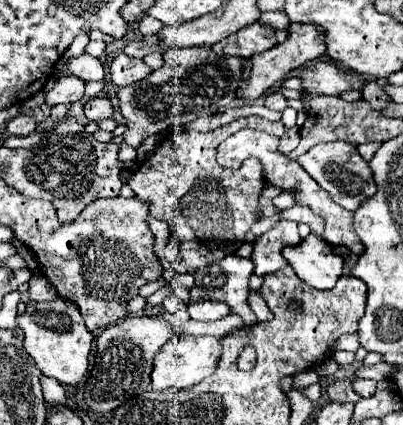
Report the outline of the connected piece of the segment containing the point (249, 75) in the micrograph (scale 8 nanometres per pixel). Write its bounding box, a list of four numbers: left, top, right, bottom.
[236,23,324,103]

